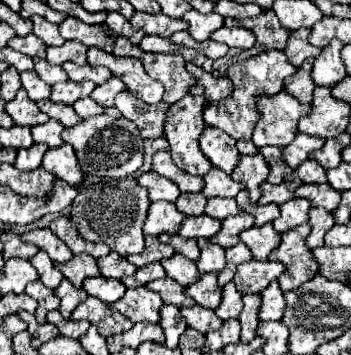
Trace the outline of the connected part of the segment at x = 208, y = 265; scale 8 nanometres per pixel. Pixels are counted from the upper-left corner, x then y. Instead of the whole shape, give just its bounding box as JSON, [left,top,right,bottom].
[196,238,226,274]

